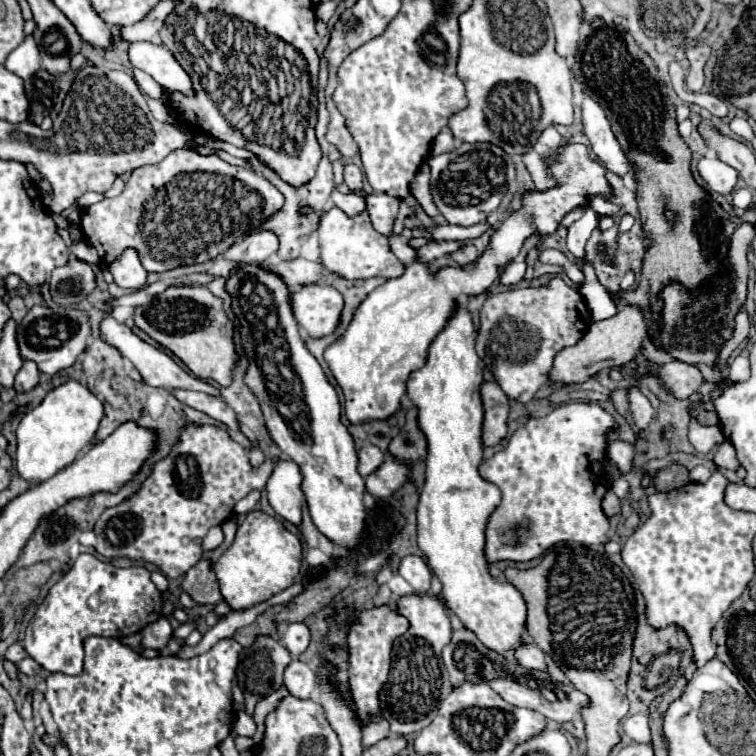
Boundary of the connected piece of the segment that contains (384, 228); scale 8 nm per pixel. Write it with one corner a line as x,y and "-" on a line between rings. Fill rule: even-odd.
382,193
369,194
364,199
375,230
389,236
398,215
399,199

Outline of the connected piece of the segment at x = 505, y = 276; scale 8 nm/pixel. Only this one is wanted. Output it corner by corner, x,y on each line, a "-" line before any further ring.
505,268
501,272
501,278
499,282
503,286
517,286
521,280
523,280
523,274
525,274
525,268

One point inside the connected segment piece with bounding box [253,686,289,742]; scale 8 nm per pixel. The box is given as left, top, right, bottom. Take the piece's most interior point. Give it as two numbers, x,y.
268,704

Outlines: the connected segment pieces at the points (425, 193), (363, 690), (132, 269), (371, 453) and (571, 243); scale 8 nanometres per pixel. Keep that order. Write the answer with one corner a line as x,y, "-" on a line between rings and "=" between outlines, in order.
423,164
421,170
417,172
417,176
415,176
413,184
411,184
411,194
417,198
417,202
421,204
421,208
425,210
427,216
433,218
433,216
439,214
437,206
431,200
431,192
429,192
429,166
427,164
=
381,606
381,608
359,612
357,620
353,622
353,628
349,630
349,660
351,660
349,682
361,718
367,718
369,714
373,720
381,718
377,692
381,690
381,684
385,684
389,674
393,640
401,636
405,628
409,628
409,622
403,616
397,616
397,612
393,612
389,606
=
131,248
125,250
119,260
109,264
109,270
111,270
113,278
115,278
115,284
121,286
121,288
139,290
139,288
145,286
147,272
145,272
145,268
139,262
137,252
133,252
=
373,444
363,446
359,450
359,474
363,478
369,476
369,472
375,472
383,464
383,460
385,460
385,456
377,446
373,446
=
590,207
584,214
584,218
581,218
571,226
567,226
567,248
571,250
573,256
583,256
583,248
585,248
585,242
589,238
589,234
593,232
593,228
597,226
597,214

